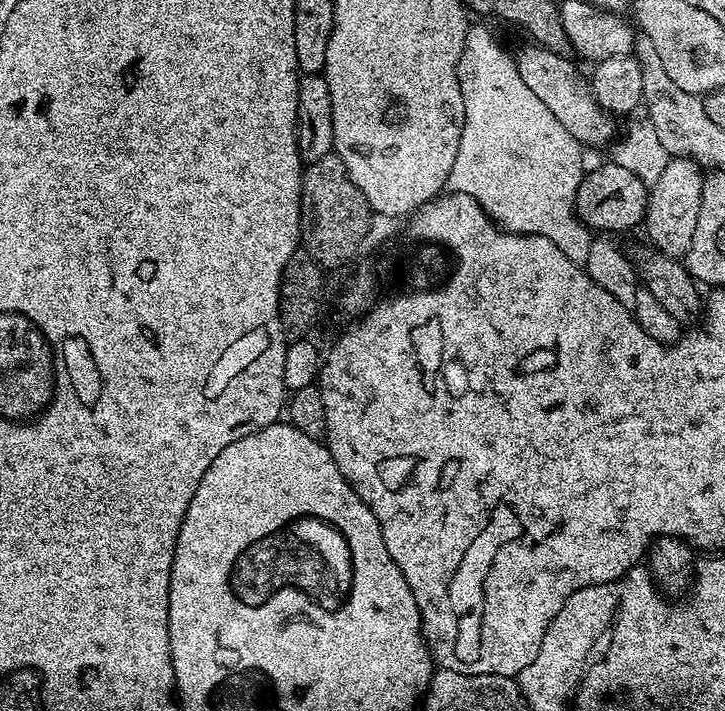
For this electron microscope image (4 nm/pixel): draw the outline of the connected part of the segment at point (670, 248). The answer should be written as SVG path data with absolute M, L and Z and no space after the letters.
M672 158L665 163L658 178L651 181L642 232L648 235L647 243L661 256L683 257L684 251L690 245L694 222L697 221L700 192L704 189L704 180L699 174L701 175L689 161L683 158Z

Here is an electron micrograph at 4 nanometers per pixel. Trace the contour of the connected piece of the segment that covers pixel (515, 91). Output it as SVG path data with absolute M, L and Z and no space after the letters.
M482 24L471 25L464 39L462 54L455 64L459 148L448 175L447 189L455 195L473 200L503 231L555 241L556 231L560 228L560 253L572 264L584 266L594 240L589 229L575 217L577 188L586 171L583 145L552 119L534 94L522 84L519 76L510 72L500 73L500 67L504 64L502 50L491 30Z

